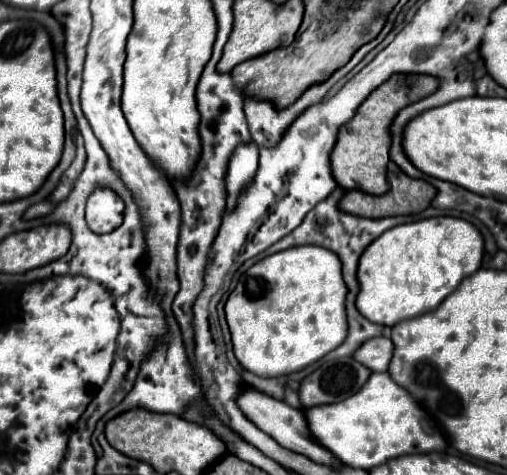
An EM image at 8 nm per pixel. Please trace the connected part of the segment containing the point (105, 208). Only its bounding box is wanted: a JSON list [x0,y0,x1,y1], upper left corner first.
[87,190,123,232]

